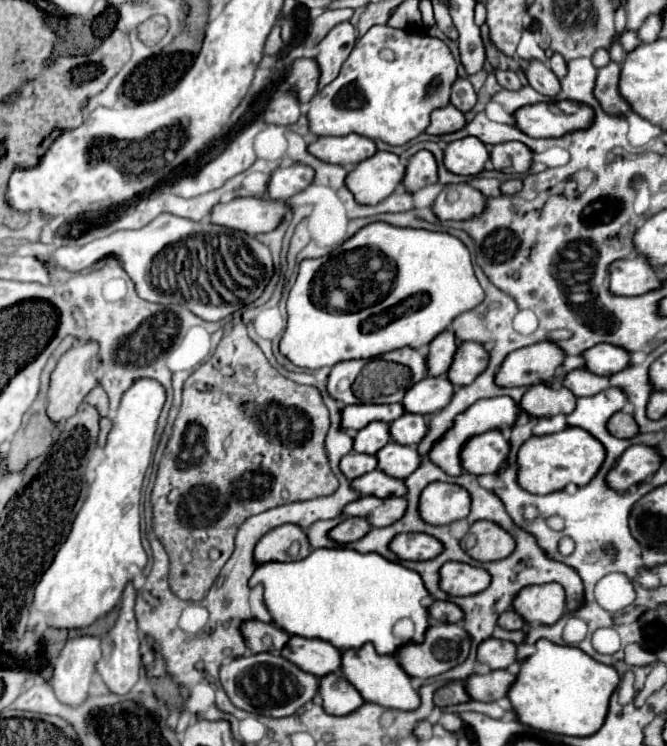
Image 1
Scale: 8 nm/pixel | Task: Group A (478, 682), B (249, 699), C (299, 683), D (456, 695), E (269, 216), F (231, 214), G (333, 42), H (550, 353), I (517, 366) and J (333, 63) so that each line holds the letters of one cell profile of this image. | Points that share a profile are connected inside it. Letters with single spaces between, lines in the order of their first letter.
A
B C
D
E F
G J
H I

